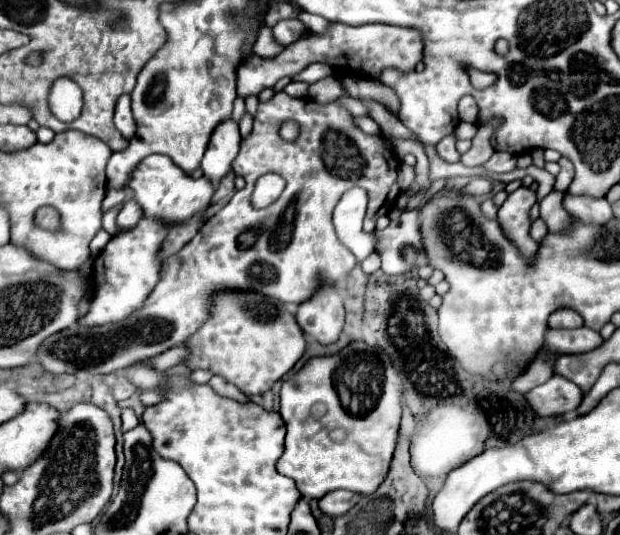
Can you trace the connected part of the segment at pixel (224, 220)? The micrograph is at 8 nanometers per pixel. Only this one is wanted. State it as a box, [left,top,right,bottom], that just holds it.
[35,91,399,375]

